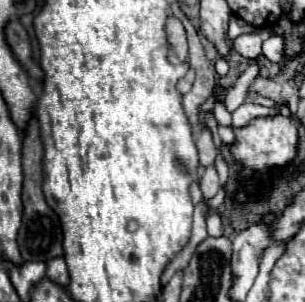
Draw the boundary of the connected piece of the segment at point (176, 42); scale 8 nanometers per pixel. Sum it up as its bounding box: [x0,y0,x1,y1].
[167,17,187,63]

